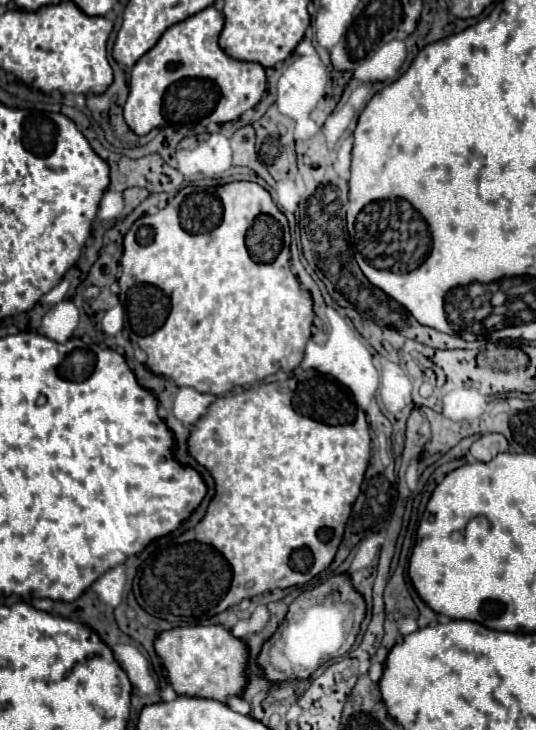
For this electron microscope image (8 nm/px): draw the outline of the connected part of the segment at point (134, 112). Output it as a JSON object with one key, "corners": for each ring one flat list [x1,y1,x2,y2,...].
{"corners":[[209,6,207,10,171,26,133,66,123,116,137,136,167,126,187,126,189,134,197,134,209,124,233,122,259,104,267,86,265,68,255,62,229,58,217,44,221,30,223,14]]}

